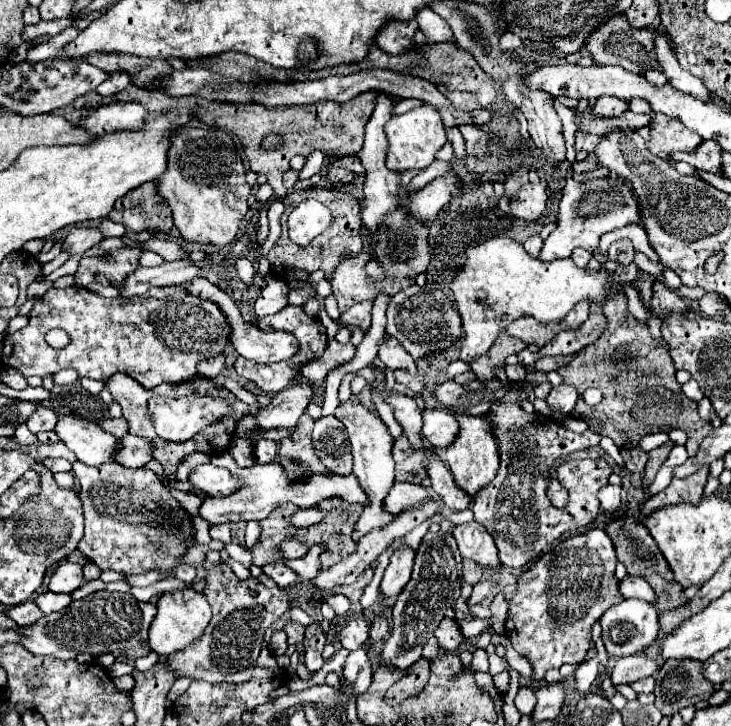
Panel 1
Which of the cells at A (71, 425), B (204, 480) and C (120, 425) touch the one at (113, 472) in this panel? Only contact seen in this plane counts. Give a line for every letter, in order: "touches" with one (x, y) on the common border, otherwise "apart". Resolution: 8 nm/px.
A: touches (94, 465)
B: apart
C: apart

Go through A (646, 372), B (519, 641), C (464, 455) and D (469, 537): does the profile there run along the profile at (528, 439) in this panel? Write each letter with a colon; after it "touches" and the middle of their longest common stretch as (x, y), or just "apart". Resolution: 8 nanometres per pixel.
A: touches (595, 431)
B: touches (557, 542)
C: touches (497, 451)
D: touches (492, 538)

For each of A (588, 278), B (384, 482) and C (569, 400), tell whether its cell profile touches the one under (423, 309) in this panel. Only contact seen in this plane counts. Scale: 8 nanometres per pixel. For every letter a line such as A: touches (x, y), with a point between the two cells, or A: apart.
A: touches (459, 315)
B: apart
C: apart

